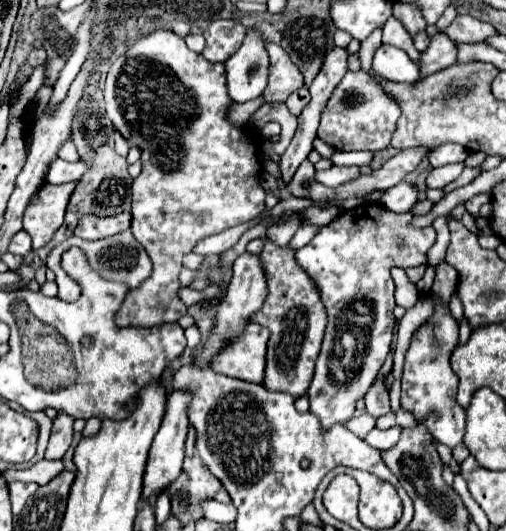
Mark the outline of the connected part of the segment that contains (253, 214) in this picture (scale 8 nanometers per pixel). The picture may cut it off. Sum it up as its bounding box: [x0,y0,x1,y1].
[105,30,291,326]

